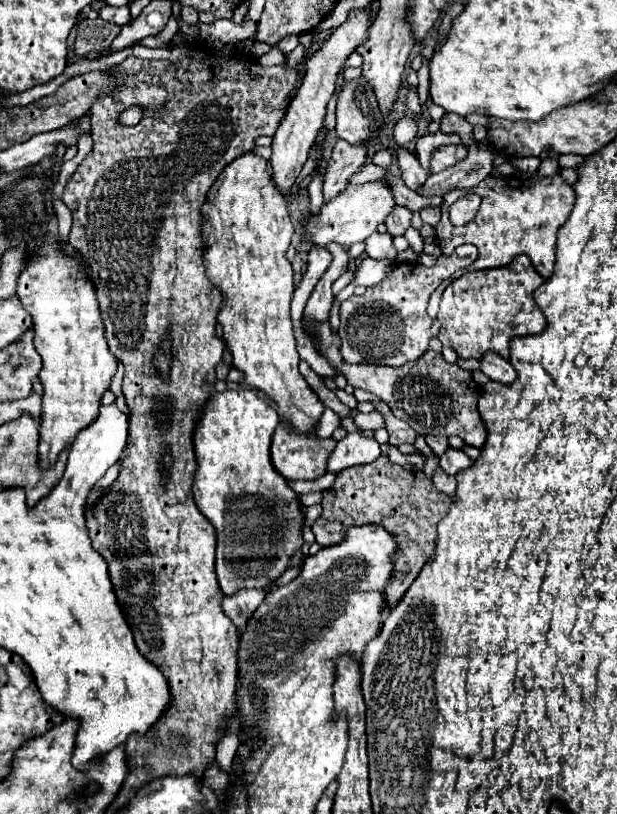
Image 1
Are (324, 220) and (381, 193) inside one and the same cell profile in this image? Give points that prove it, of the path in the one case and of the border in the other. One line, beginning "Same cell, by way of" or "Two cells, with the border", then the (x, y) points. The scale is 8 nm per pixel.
Same cell, by way of (341, 207)

